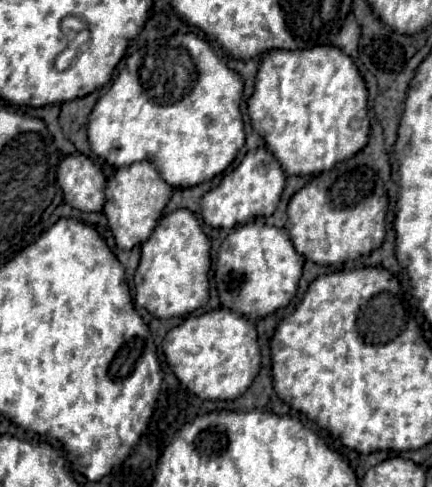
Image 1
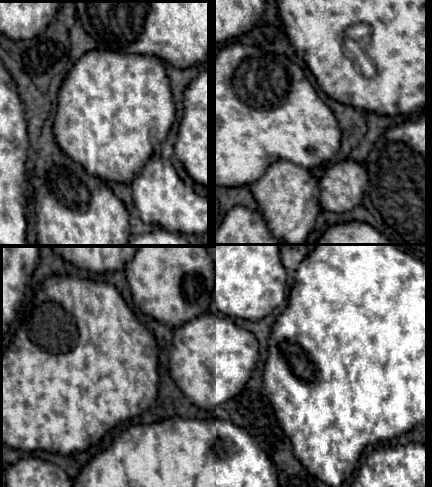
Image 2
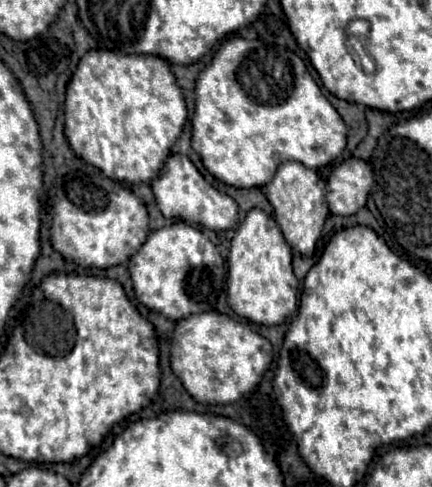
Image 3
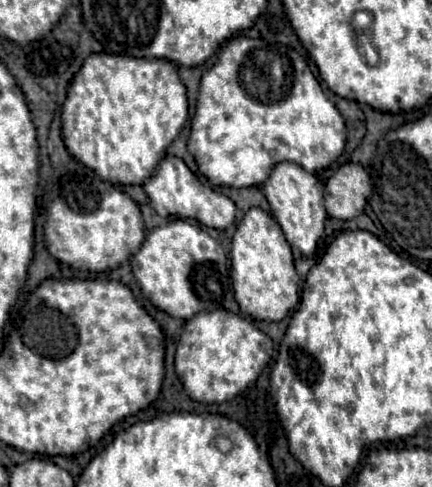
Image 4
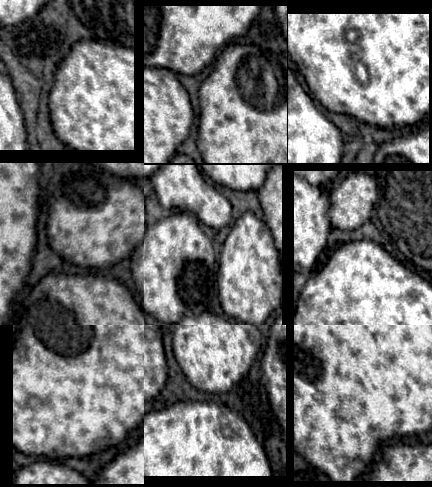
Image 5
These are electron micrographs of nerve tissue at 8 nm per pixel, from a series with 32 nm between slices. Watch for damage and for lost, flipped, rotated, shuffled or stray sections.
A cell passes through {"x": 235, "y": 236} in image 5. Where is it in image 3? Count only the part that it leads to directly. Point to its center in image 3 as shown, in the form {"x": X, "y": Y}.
{"x": 262, "y": 287}

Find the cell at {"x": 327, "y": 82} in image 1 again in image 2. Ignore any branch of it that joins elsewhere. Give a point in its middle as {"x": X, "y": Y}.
{"x": 112, "y": 110}

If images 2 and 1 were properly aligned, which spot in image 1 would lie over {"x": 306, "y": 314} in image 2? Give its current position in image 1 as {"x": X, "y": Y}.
{"x": 116, "y": 317}

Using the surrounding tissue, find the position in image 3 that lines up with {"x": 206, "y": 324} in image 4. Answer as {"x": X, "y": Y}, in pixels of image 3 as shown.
{"x": 198, "y": 326}

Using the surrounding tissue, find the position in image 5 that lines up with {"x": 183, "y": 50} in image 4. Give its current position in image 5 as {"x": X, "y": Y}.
{"x": 183, "y": 58}

